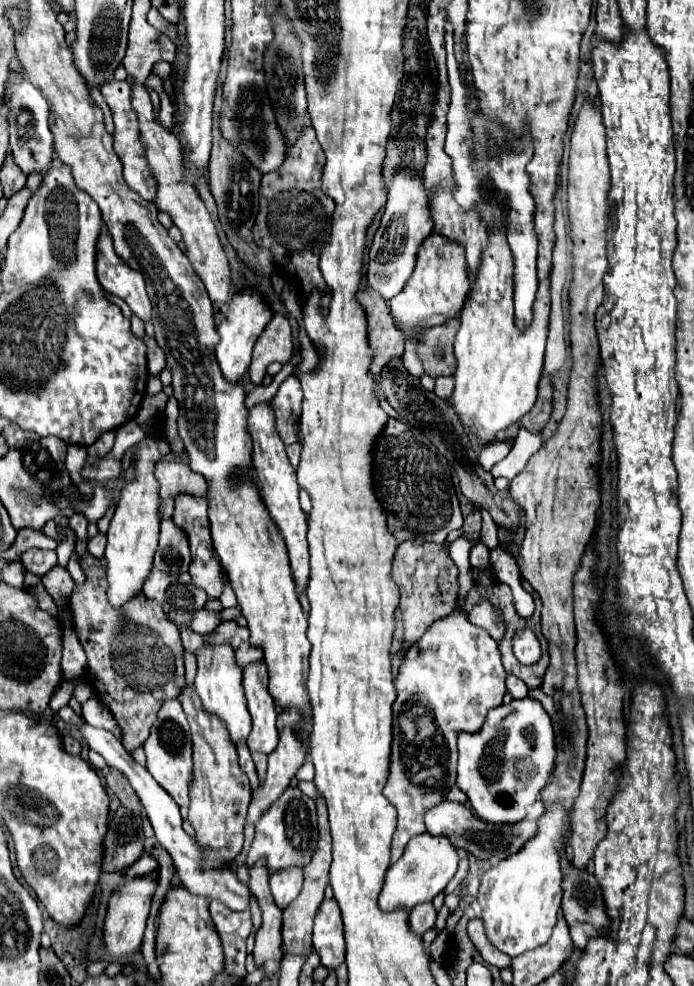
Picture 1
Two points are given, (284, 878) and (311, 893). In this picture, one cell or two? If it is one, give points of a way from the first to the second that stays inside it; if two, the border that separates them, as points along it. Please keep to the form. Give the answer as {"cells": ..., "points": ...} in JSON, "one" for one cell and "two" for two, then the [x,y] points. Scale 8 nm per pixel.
{"cells":"two","points":[[282,910],[290,906],[290,904],[297,898],[297,895],[301,893],[301,889],[303,888],[304,883],[304,873],[302,868]]}

